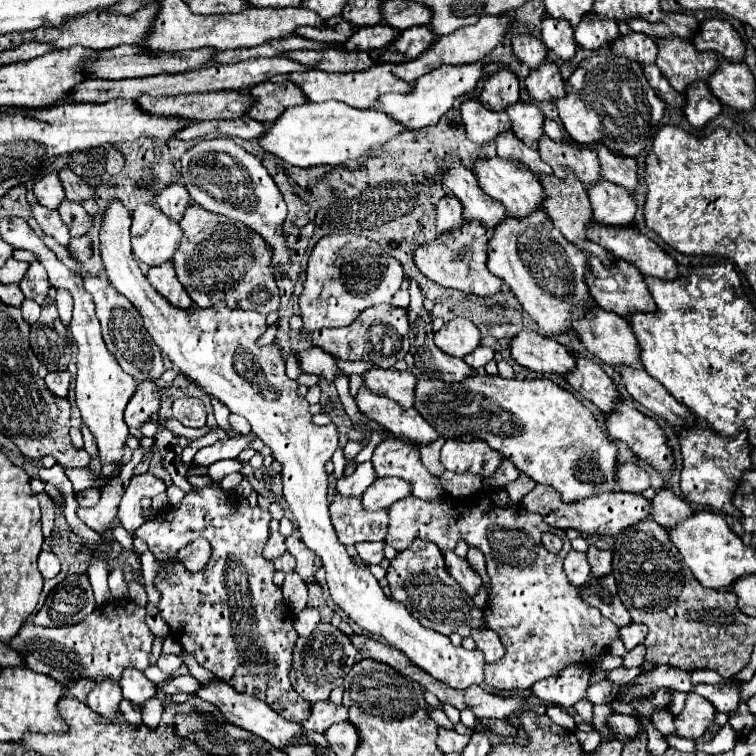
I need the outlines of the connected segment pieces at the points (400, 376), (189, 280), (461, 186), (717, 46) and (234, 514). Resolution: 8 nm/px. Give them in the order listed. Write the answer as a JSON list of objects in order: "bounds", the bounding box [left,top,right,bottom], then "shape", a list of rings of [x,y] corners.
[{"bounds":[363,367,415,407],"shape":[[[373,367],[365,371],[363,385],[369,385],[371,393],[389,397],[397,401],[401,407],[413,407],[413,389],[415,389],[415,375],[409,371],[397,371],[397,369],[379,369]]]},{"bounds":[171,205,279,315],"shape":[[[189,205],[189,209],[185,209],[179,227],[183,237],[171,261],[177,279],[197,307],[225,301],[233,309],[249,309],[263,315],[279,309],[277,277],[271,265],[273,249],[269,249],[269,243],[259,233],[245,229],[245,225],[237,225],[237,221],[229,221],[229,217],[209,213],[199,205]]]},{"bounds":[443,165,507,231],"shape":[[[453,165],[449,173],[445,173],[443,177],[447,193],[453,193],[453,197],[461,201],[463,219],[467,223],[481,221],[481,225],[485,225],[487,231],[493,231],[493,227],[497,227],[501,221],[507,219],[505,207],[499,201],[491,199],[489,195],[481,193],[481,185],[469,169]]]},{"bounds":[693,19,745,63],"shape":[[[709,19],[701,23],[701,33],[693,39],[695,49],[715,51],[727,61],[737,63],[745,55],[745,43],[725,19]]]},{"bounds":[135,459,311,723],"shape":[[[237,459],[213,463],[207,473],[213,479],[211,487],[195,489],[193,493],[185,495],[177,513],[173,513],[173,511],[157,513],[151,521],[143,523],[135,531],[135,537],[143,539],[149,545],[149,551],[153,551],[153,555],[159,561],[163,561],[167,557],[175,557],[177,549],[185,547],[187,543],[191,543],[197,537],[205,537],[211,543],[213,555],[211,555],[205,571],[189,573],[181,563],[175,563],[169,573],[163,573],[163,569],[159,569],[159,573],[155,577],[155,585],[161,591],[159,615],[169,625],[171,635],[179,637],[175,641],[181,643],[185,655],[195,657],[199,665],[213,671],[221,681],[229,683],[235,691],[251,695],[255,699],[261,699],[269,707],[273,707],[277,713],[281,713],[281,717],[301,723],[303,719],[309,717],[311,703],[301,699],[289,681],[289,669],[293,669],[293,663],[291,663],[293,645],[297,643],[299,635],[293,627],[291,609],[283,601],[281,587],[273,583],[273,563],[261,555],[261,551],[267,543],[267,537],[269,537],[271,515],[267,509],[251,507],[243,499],[229,503],[225,499],[223,489],[219,487],[219,483],[225,475],[229,475],[233,471],[241,471],[241,469],[243,469],[243,465]]]}]

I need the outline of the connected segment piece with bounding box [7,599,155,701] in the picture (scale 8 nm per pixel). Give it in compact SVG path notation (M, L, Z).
M113 599L99 605L77 625L51 629L25 623L17 637L13 637L7 645L23 657L29 669L49 675L59 685L65 685L65 695L85 701L89 689L93 689L97 681L103 681L103 677L119 681L127 667L145 671L149 667L153 639L155 635L145 623L145 607L135 605L131 599Z

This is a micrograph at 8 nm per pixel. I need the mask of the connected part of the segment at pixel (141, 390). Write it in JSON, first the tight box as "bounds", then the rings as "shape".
{"bounds":[125,381,161,427],"shape":[[[147,381],[143,385],[137,385],[133,397],[129,399],[129,405],[125,407],[125,423],[129,427],[141,427],[153,413],[159,411],[161,401],[161,387],[155,381]]]}

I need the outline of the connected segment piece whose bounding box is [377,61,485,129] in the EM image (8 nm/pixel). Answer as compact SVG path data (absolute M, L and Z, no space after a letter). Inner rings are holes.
M473 61L473 63L465 63L465 65L441 65L441 67L433 69L433 73L419 77L413 93L409 93L409 95L389 93L389 95L379 97L377 109L385 111L389 117L401 121L409 129L435 125L441 119L441 115L445 115L453 107L457 97L473 95L479 79L483 77L483 71L485 71L485 61Z

